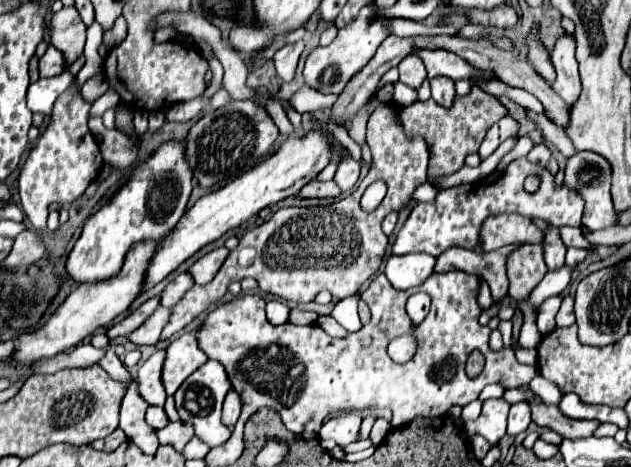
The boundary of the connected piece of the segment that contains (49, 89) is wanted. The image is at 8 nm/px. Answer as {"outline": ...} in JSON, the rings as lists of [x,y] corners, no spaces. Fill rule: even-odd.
{"outline":[[[62,72],[58,76],[40,78],[38,82],[30,84],[28,96],[26,96],[28,108],[32,112],[50,114],[50,108],[54,106],[54,100],[58,100],[58,96],[62,92],[66,92],[66,88],[70,88],[70,80],[74,80],[74,76],[70,72]]]}

